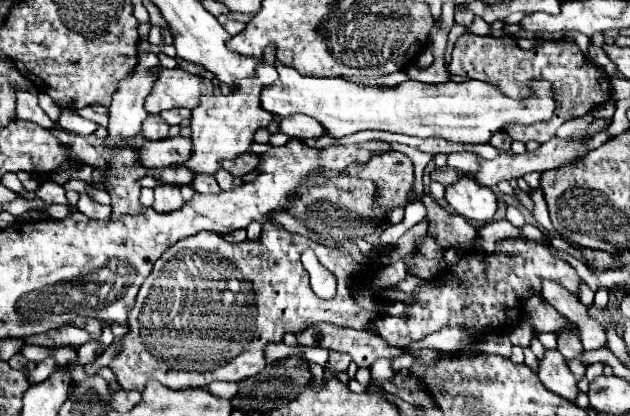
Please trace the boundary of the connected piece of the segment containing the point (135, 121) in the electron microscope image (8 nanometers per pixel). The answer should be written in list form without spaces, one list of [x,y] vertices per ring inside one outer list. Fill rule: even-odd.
[[[141,52],[139,54],[139,62],[137,62],[137,68],[133,70],[133,76],[121,80],[117,92],[113,94],[113,104],[109,106],[109,126],[107,126],[107,136],[103,140],[105,144],[105,150],[109,152],[115,152],[119,148],[123,148],[125,144],[129,142],[135,142],[135,138],[141,134],[141,124],[143,120],[147,118],[147,112],[145,112],[145,98],[149,96],[151,88],[153,88],[153,76],[147,74],[149,68],[155,68],[159,66],[159,60],[153,52]]]

